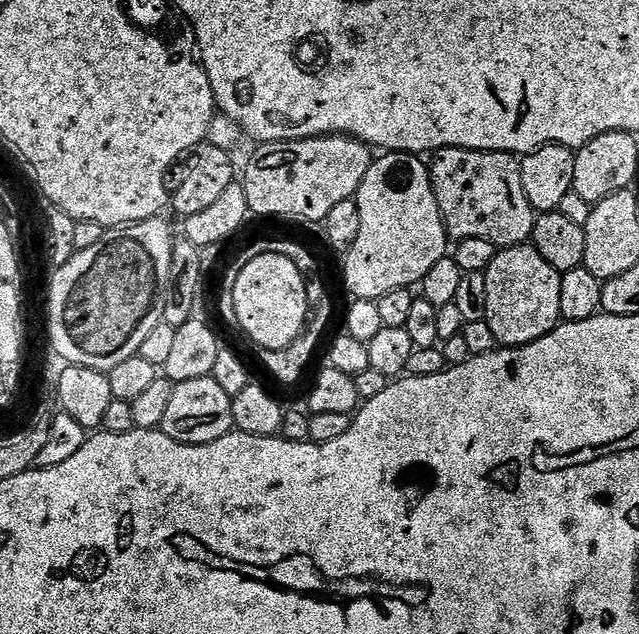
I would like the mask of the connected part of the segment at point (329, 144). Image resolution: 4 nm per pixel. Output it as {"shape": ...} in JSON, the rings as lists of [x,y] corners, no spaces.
{"shape":[[[312,136],[306,140],[262,143],[245,164],[247,206],[256,216],[290,216],[323,222],[339,202],[356,197],[375,152],[355,136]]]}

